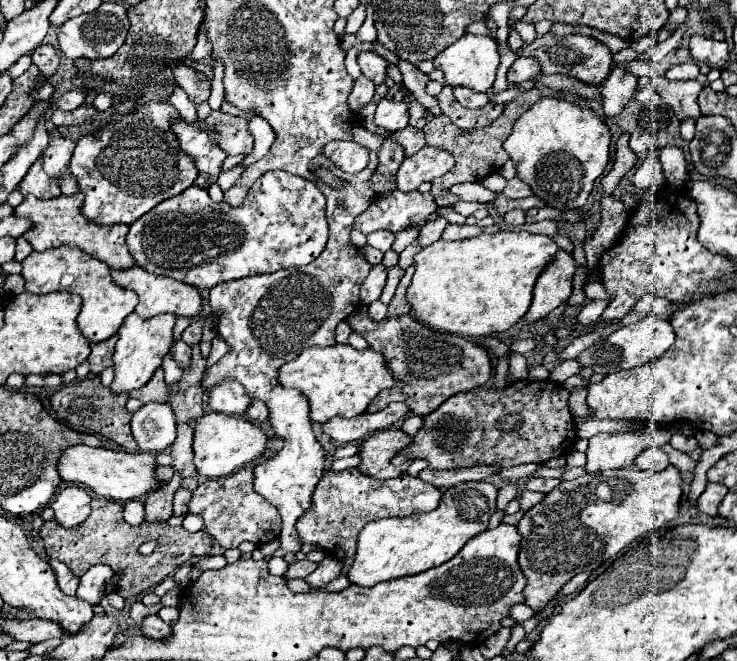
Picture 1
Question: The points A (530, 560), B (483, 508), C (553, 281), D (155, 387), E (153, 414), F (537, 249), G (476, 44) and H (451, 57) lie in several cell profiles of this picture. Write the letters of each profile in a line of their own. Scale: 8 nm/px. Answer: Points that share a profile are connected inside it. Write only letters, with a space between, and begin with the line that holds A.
A
B
C
D
E
F
G H

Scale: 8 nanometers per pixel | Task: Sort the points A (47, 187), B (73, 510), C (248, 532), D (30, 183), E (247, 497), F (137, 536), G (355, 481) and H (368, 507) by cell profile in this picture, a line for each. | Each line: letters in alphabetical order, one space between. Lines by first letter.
A D
B
C E
F
G H

